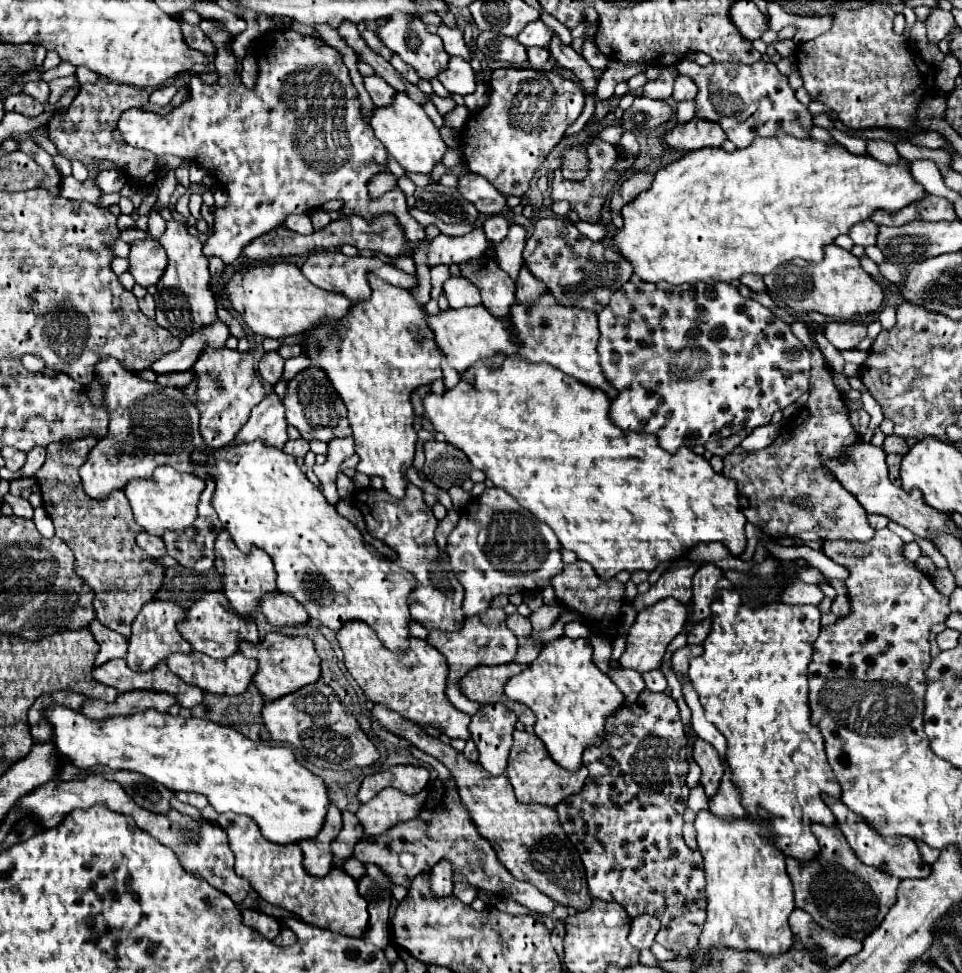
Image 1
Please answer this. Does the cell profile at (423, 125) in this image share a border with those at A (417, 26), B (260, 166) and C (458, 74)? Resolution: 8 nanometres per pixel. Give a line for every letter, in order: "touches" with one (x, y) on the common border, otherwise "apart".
A: apart
B: touches (376, 136)
C: apart

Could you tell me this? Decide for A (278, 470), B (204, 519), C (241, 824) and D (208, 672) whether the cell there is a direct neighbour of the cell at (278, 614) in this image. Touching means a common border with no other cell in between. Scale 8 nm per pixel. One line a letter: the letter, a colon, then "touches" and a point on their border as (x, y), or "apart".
A: touches (296, 601)
B: apart
C: apart
D: apart

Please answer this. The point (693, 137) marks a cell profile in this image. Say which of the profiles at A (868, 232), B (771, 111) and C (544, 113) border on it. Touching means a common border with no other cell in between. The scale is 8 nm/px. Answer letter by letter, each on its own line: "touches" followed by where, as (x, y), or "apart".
A: apart
B: touches (714, 122)
C: apart

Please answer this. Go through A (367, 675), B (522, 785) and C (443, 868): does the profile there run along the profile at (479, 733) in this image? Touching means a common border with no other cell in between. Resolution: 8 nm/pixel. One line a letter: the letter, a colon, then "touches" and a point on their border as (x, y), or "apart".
A: touches (468, 727)
B: touches (509, 751)
C: apart

